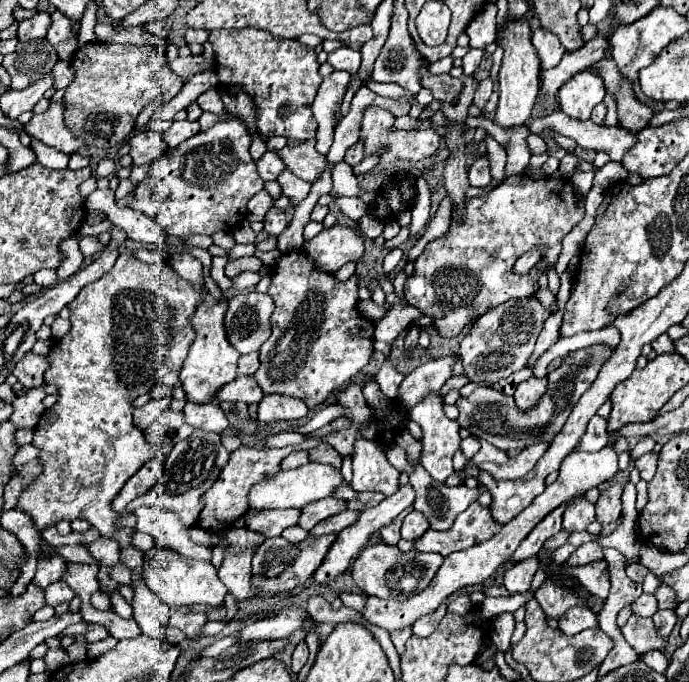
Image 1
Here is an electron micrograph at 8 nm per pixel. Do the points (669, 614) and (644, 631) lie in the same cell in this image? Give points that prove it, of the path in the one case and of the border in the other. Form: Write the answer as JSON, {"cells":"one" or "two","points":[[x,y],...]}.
{"cells":"two","points":[[652,618],[657,635],[661,639],[667,641]]}

